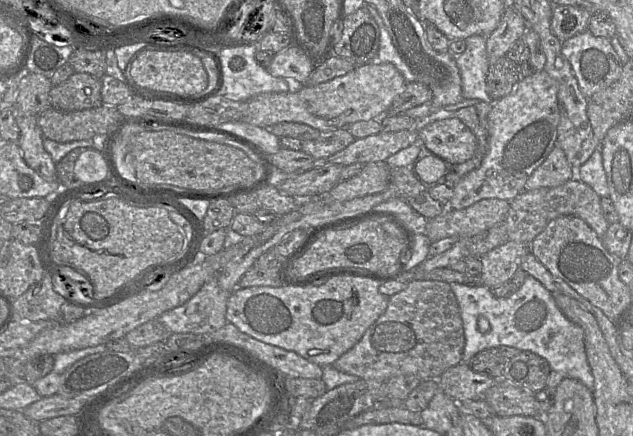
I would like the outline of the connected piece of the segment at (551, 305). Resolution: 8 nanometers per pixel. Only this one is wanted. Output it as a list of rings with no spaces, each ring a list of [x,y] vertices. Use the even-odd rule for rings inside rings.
[[[528,275],[519,289],[504,298],[495,297],[492,290],[485,285],[449,284],[458,301],[464,329],[462,362],[468,363],[481,350],[510,346],[538,354],[548,361],[551,370],[580,381],[593,392],[594,377],[585,351],[584,331],[561,312],[553,293],[536,278]],[[480,317],[486,318],[490,324],[486,332],[478,327]]]

